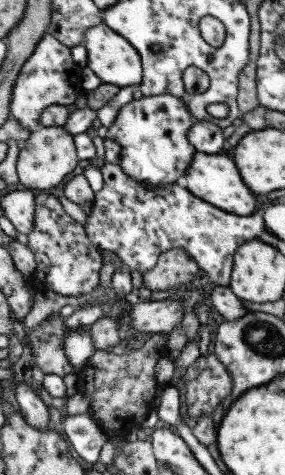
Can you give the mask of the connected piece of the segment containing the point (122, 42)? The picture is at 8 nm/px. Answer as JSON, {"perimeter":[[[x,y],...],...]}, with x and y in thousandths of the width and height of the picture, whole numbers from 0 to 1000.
{"perimeter":[[[340,51],[291,67],[284,93],[302,105],[302,141],[368,177],[414,183],[488,177],[495,164],[491,118],[428,76],[396,67],[372,51]]]}

